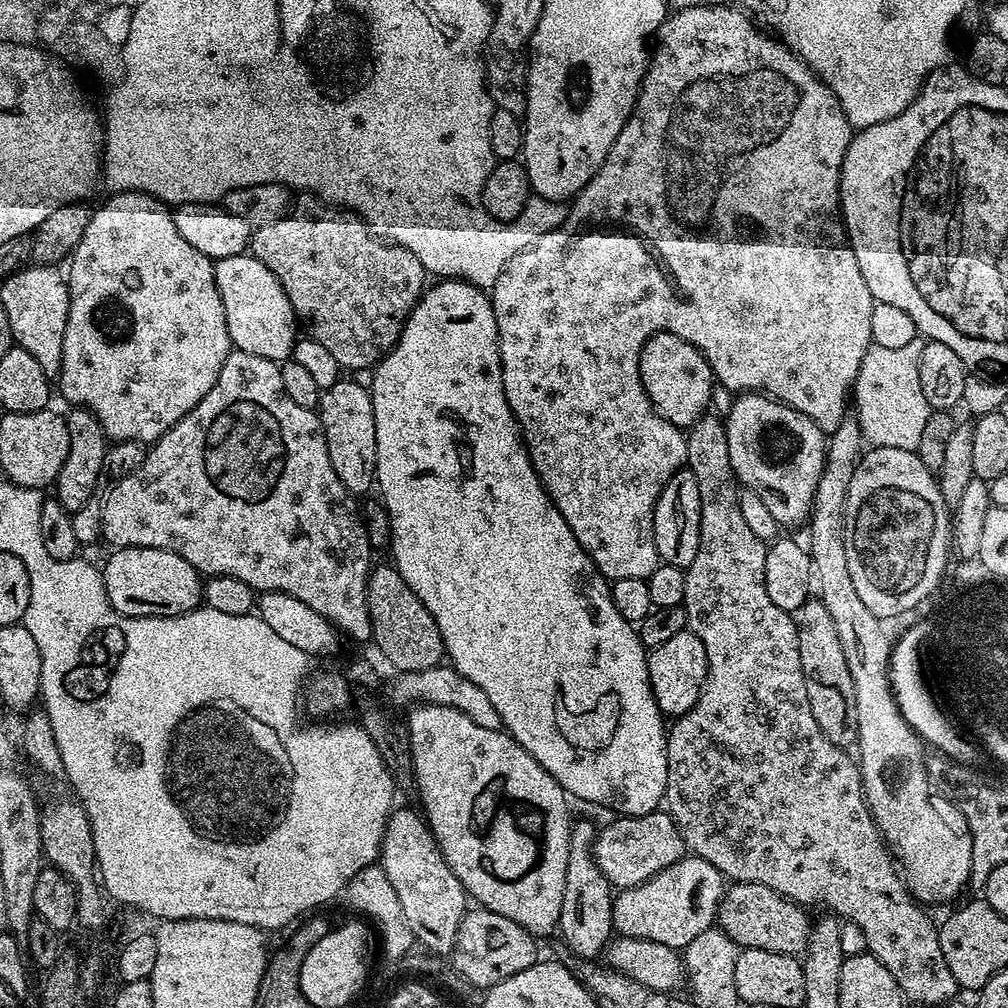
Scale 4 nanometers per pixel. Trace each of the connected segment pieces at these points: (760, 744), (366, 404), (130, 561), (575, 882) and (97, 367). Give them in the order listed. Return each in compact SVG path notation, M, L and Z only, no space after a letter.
M705 414L699 422L692 425L686 432L686 466L698 478L698 494L700 495L700 541L698 554L694 562L686 569L685 596L682 607L688 613L688 628L706 646L708 659L708 676L700 691L698 702L685 716L675 717L676 724L667 729L668 738L668 773L666 774L666 812L676 824L684 847L691 855L701 856L710 866L714 866L723 876L732 882L747 882L770 886L780 896L794 900L801 906L809 906L815 900L821 900L829 913L835 914L841 921L856 924L866 934L868 952L894 974L894 982L898 982L905 1001L916 1004L944 1004L952 1000L958 993L958 985L954 974L950 974L950 966L946 966L946 958L942 958L942 946L937 925L932 925L932 920L927 916L925 909L914 899L908 891L889 849L886 847L880 829L877 828L874 818L870 814L868 804L864 800L864 787L860 781L860 766L855 759L848 757L849 753L839 748L826 734L822 734L821 727L814 720L811 713L810 698L806 696L806 682L802 670L802 658L798 658L798 638L800 630L793 613L782 610L770 602L770 594L766 594L766 554L768 544L755 536L746 527L742 519L742 506L740 505L741 489L738 487L736 475L730 466L730 450L726 438L726 424L713 414Z
M342 378L334 382L334 386L321 391L318 415L330 450L330 466L334 466L334 474L342 478L353 494L368 492L371 488L373 491L376 484L376 427L371 391L356 380Z
M117 548L102 564L106 598L123 616L180 616L202 604L202 576L178 554L157 548Z
M577 819L572 825L572 845L566 870L566 890L562 894L562 910L558 925L559 935L563 937L570 950L576 955L587 958L596 958L594 956L599 952L601 955L614 936L612 922L614 888L603 876L592 856L591 847L596 840L597 833L597 826L595 827L588 820Z
M117 192L109 197L100 209L92 212L90 226L86 226L86 234L82 234L82 242L78 242L78 246L72 251L70 263L66 268L72 305L62 344L58 392L69 400L69 405L89 408L99 418L109 441L136 440L140 444L151 446L161 436L166 435L187 412L192 412L194 406L198 406L198 402L206 398L206 394L210 394L210 386L218 382L218 374L222 374L222 366L229 352L233 351L234 345L230 338L230 330L226 326L222 294L218 294L215 263L206 254L202 254L202 250L194 250L194 246L190 246L190 242L186 242L186 238L178 234L178 226L174 222L169 205L146 192Z

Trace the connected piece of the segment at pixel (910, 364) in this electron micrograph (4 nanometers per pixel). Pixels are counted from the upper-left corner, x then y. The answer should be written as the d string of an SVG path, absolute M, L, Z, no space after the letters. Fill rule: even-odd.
M917 339L910 342L910 346L901 346L895 350L877 344L873 344L868 349L854 385L854 416L859 420L862 434L869 445L915 452L918 441L922 439L922 429L925 428L930 415L930 407L925 395L922 394L922 383L919 377L919 362L923 348L924 344Z

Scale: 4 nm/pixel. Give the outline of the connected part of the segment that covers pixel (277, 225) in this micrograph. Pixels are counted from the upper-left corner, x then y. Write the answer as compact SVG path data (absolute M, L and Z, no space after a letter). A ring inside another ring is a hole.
M311 194L297 196L300 197L297 200L295 197L288 215L283 216L278 222L272 222L253 231L250 241L251 255L256 256L258 262L262 262L262 266L266 266L266 270L270 270L270 274L274 274L274 278L278 278L282 290L286 290L286 298L290 298L290 306L295 310L297 321L302 325L303 331L305 328L308 331L305 333L314 342L322 342L322 346L326 346L326 350L330 350L330 354L334 354L334 362L338 362L341 369L368 367L371 369L381 357L395 348L396 341L400 339L400 331L404 329L404 323L407 322L408 315L412 312L412 307L420 301L426 291L426 283L424 284L426 273L422 262L418 262L418 258L409 248L381 240L379 236L373 236L369 232L367 224L357 213L347 211L340 206L333 206L321 200L319 196Z

